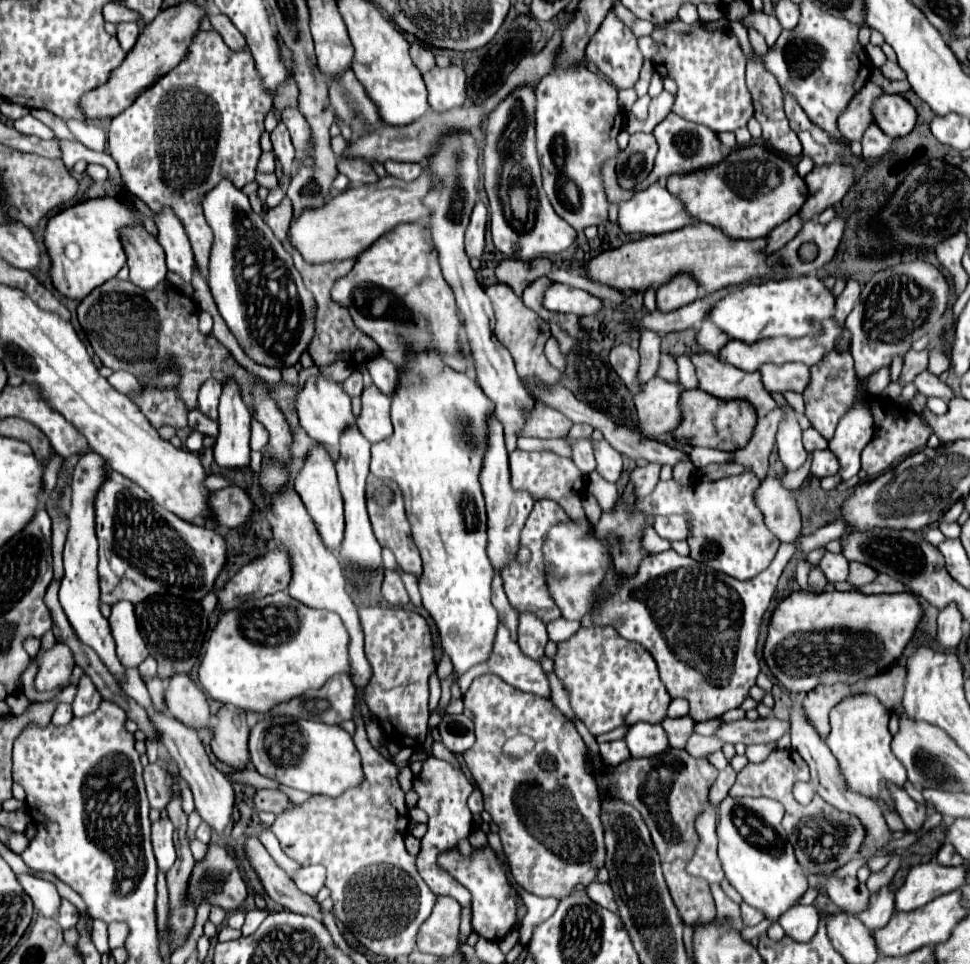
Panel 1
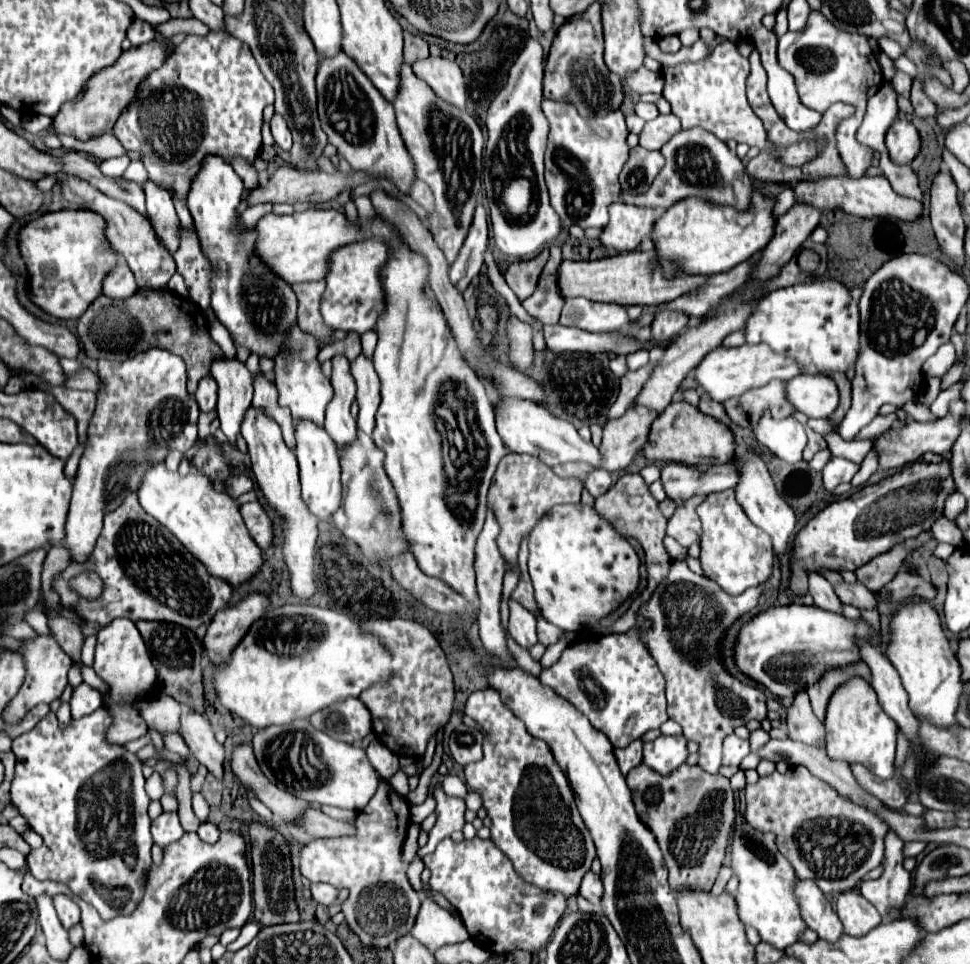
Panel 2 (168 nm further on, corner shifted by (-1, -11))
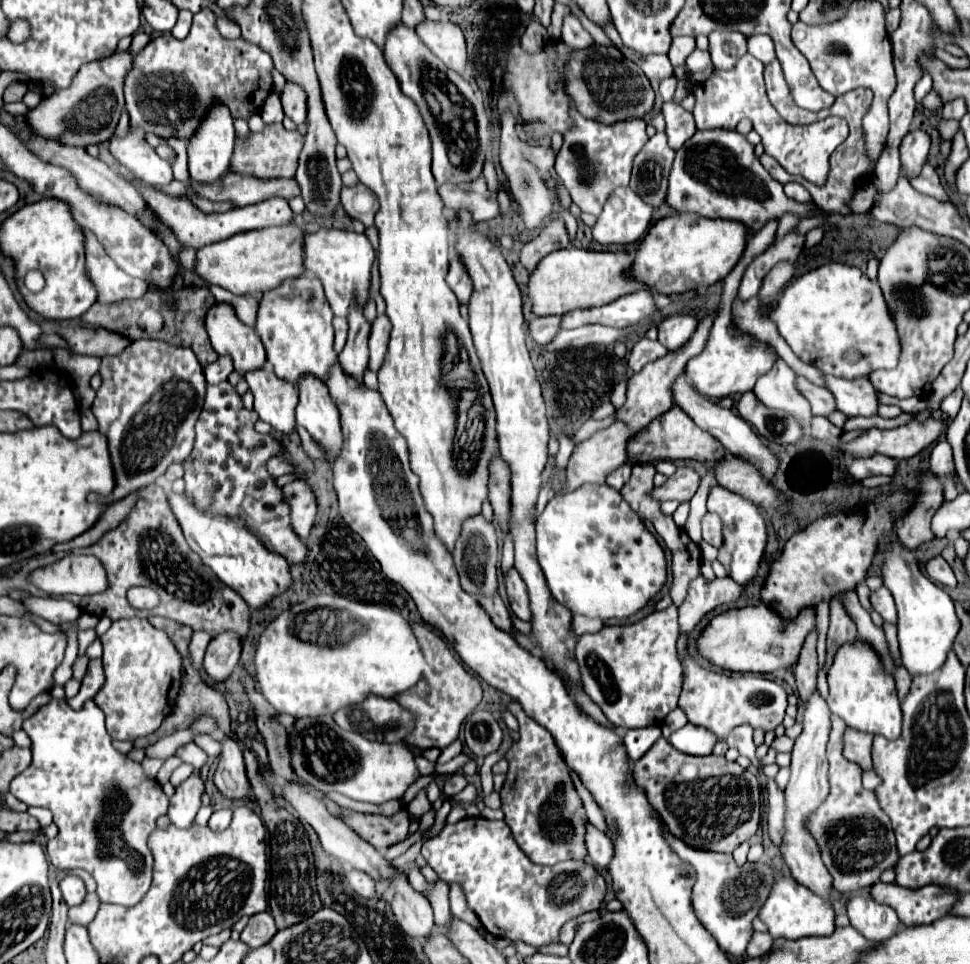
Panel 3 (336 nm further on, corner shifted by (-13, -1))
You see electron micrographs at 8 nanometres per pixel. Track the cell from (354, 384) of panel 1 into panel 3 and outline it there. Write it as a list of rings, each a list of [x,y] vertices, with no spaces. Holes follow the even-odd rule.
[[[363,310],[351,312],[351,316],[347,316],[347,320],[349,320],[349,338],[347,338],[343,352],[339,354],[339,364],[349,378],[353,378],[355,382],[361,384],[363,374],[367,370],[367,362],[369,362],[367,340],[369,340],[371,326],[363,318]]]

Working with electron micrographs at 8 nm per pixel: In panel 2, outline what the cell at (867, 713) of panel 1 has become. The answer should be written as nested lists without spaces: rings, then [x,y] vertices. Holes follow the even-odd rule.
[[[851,678],[831,694],[827,704],[827,714],[823,720],[827,734],[827,754],[829,758],[839,758],[845,762],[861,762],[879,778],[893,778],[895,762],[895,722],[883,712],[877,702],[877,694],[863,678]]]

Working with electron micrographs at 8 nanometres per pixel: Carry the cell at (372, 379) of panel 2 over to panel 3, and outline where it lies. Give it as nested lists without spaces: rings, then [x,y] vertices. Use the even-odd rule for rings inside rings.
[[[377,316],[369,336],[369,352],[371,352],[369,370],[371,372],[379,372],[385,362],[385,356],[389,350],[389,330],[391,330],[391,322],[387,320],[387,316]]]

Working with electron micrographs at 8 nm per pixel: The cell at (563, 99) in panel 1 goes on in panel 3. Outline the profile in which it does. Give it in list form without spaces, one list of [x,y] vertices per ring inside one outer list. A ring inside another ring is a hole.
[[[573,104],[569,106],[569,114],[573,118],[573,126],[563,134],[563,146],[557,154],[555,170],[581,212],[599,216],[609,194],[619,186],[629,186],[633,158],[647,142],[647,124],[643,118],[601,124],[581,116]]]

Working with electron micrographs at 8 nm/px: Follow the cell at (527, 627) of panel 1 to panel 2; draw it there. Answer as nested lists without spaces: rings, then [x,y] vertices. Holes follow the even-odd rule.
[[[509,600],[509,634],[513,636],[513,640],[517,644],[521,644],[523,648],[529,648],[533,644],[537,644],[537,622],[535,616],[525,608],[519,606],[519,602]]]

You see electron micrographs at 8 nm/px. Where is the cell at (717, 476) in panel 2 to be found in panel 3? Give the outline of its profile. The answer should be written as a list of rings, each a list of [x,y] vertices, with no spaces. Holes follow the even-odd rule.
[[[681,466],[673,476],[667,478],[667,482],[659,488],[653,490],[657,500],[679,500],[679,502],[689,502],[693,494],[699,488],[701,476],[695,472],[691,466]]]

